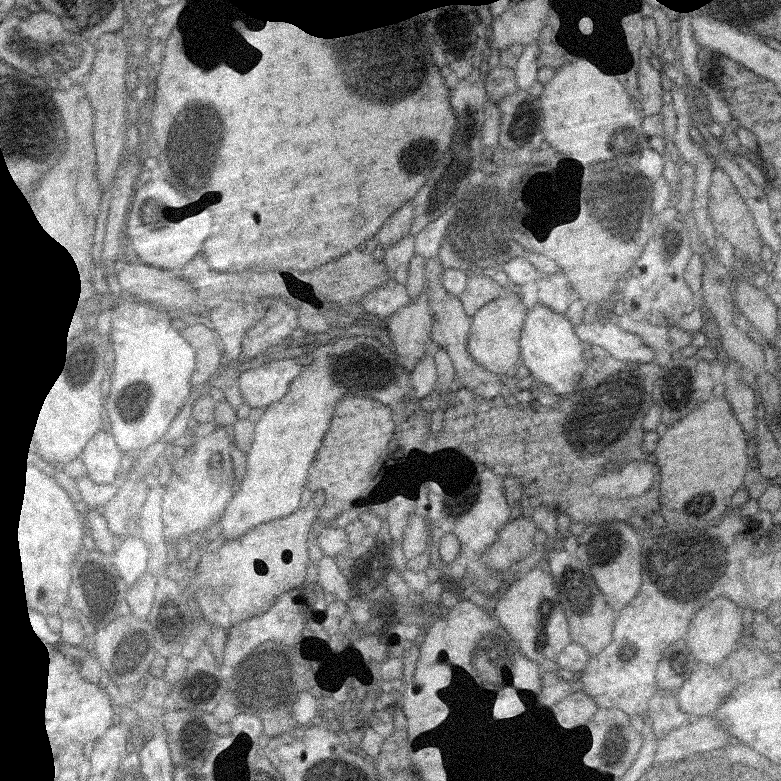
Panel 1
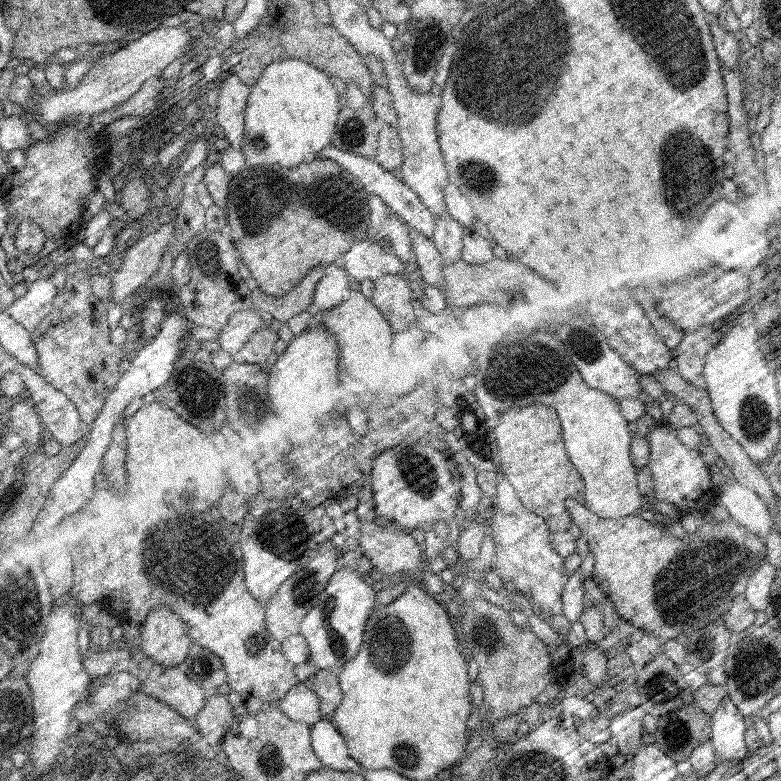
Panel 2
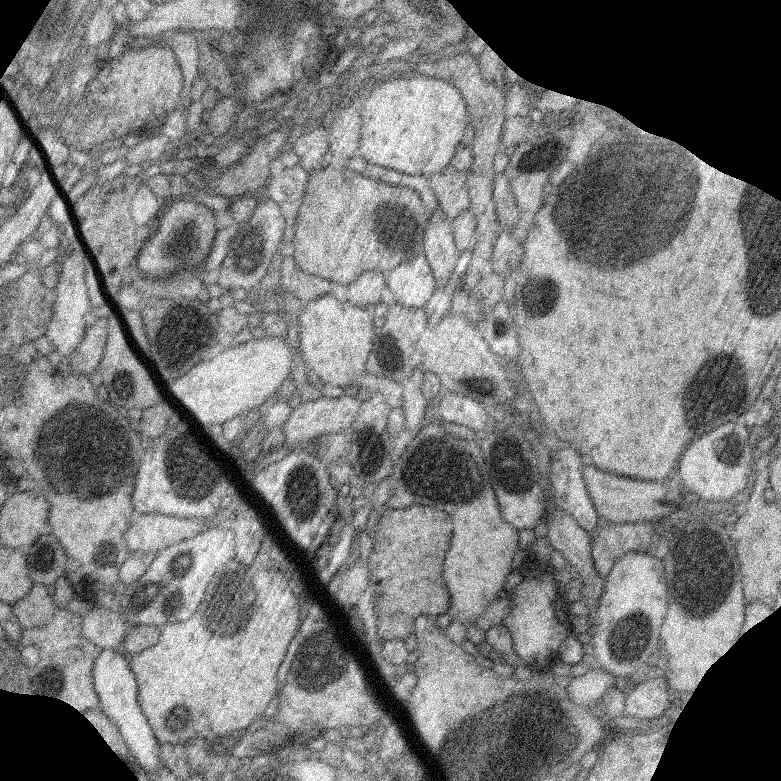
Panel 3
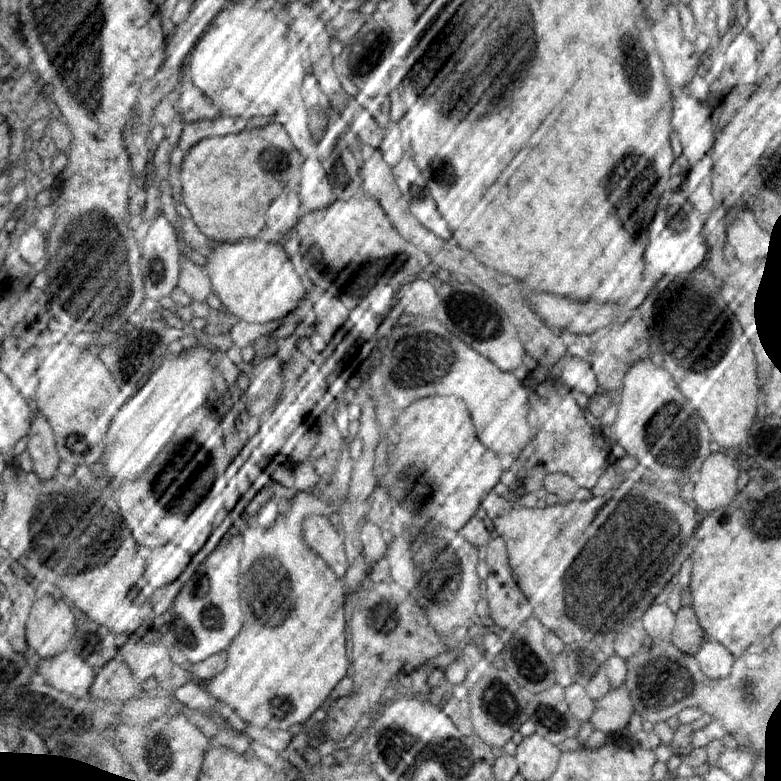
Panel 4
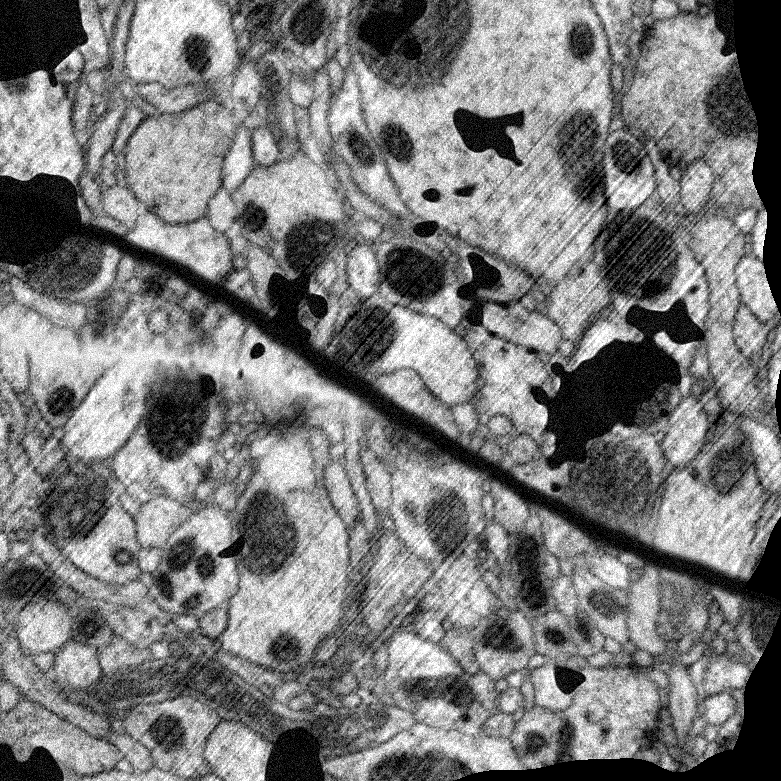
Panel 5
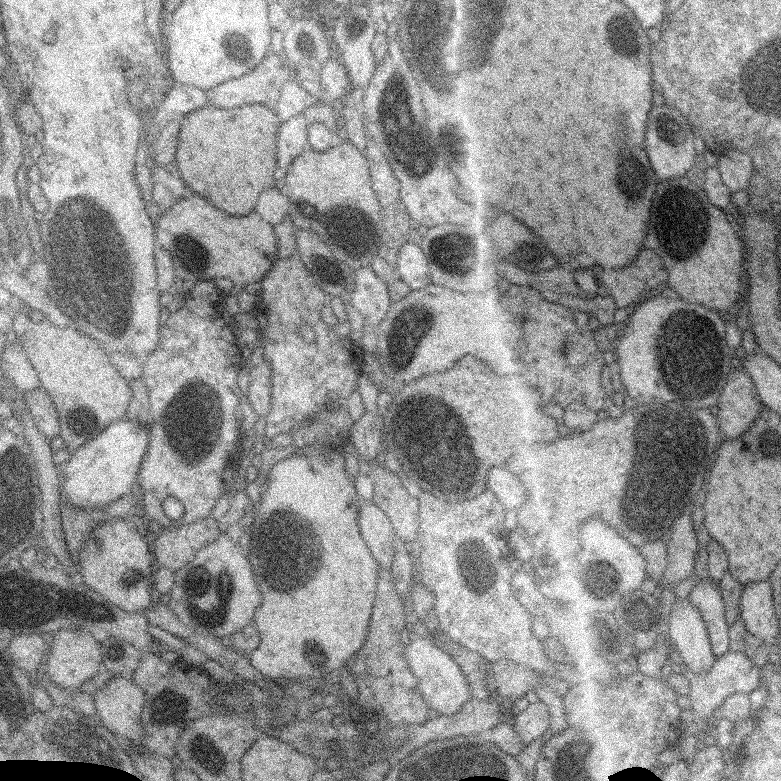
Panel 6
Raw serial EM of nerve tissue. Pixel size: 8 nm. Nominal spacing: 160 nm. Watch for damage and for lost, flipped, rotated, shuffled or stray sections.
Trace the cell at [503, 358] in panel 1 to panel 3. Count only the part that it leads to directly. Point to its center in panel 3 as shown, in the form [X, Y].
[337, 339]

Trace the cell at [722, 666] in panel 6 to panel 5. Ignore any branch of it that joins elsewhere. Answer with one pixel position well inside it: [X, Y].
[722, 674]

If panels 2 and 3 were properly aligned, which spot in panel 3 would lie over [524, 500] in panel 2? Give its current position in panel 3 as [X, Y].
[381, 591]

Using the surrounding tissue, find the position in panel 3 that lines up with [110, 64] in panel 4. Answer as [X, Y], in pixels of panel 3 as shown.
[285, 66]

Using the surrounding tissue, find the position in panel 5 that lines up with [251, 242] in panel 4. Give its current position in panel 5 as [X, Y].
[199, 223]

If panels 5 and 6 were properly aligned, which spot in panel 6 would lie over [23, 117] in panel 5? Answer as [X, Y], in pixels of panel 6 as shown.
[77, 112]

